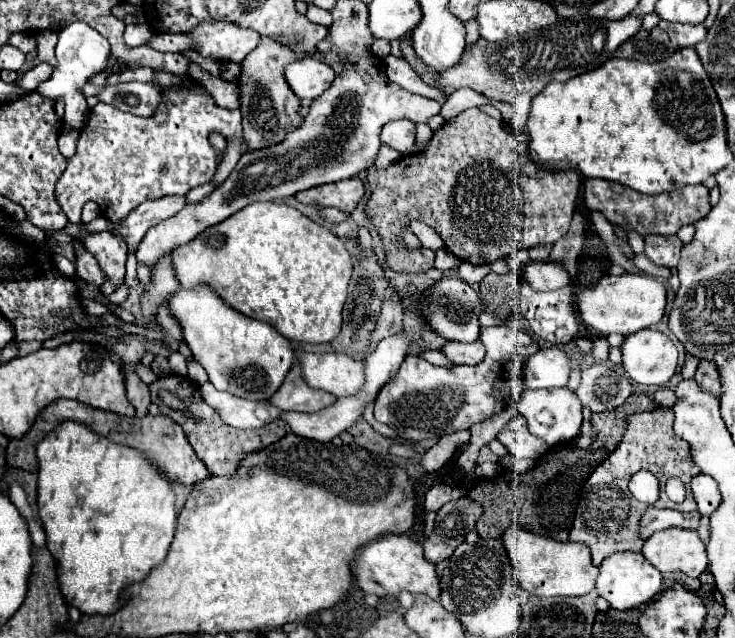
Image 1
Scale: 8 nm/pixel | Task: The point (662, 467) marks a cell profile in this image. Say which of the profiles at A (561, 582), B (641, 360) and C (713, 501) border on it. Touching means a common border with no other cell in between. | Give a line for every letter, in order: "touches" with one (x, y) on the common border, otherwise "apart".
A: touches (589, 551)
B: apart
C: touches (692, 493)

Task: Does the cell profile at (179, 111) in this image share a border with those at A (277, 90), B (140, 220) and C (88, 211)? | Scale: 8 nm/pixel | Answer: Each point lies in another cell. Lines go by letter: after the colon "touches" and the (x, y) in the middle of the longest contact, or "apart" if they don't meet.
A: touches (243, 130)
B: touches (138, 205)
C: touches (86, 202)

